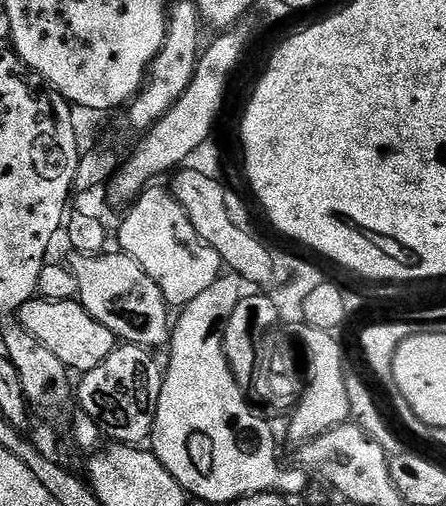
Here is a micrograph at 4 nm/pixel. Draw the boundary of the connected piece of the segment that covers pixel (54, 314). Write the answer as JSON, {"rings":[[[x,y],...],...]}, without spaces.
{"rings":[[[39,296],[23,302],[18,311],[18,322],[40,344],[45,345],[55,356],[62,360],[69,371],[80,370],[81,375],[90,373],[102,360],[106,360],[116,351],[118,339],[106,324],[98,324],[90,312],[86,312],[83,302],[73,300],[46,300]]]}

